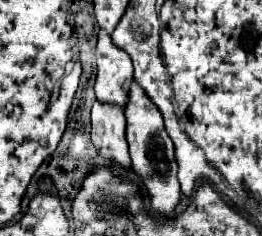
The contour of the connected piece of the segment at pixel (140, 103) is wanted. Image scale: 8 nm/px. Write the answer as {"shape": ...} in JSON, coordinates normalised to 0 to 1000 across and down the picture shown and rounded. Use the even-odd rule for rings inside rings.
{"shape":[[[508,339],[492,364],[492,424],[477,441],[477,492],[485,492],[485,602],[492,602],[492,661],[508,686],[508,720],[538,737],[538,771],[561,797],[576,873],[615,898],[645,907],[691,847],[691,788],[676,771],[676,695],[660,661],[660,602],[645,593],[645,568],[630,559],[622,500],[607,458],[569,424],[553,381]]]}

